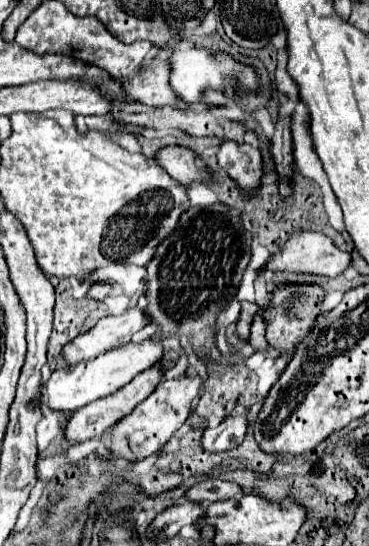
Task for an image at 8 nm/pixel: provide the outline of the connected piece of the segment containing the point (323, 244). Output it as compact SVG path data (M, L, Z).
M295 231L287 243L281 247L279 255L273 255L265 263L265 271L289 271L289 273L309 273L309 275L323 275L323 277L337 277L345 271L345 267L351 265L351 255L339 247L333 245L333 241L315 231Z

